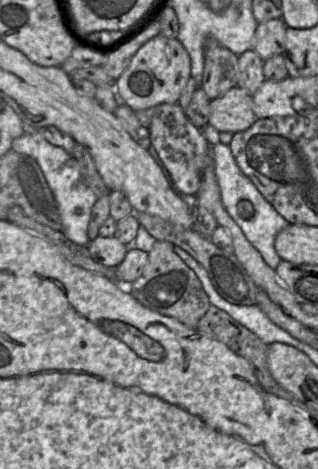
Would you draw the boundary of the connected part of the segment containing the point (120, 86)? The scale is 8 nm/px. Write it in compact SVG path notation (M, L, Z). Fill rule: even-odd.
M161 33L148 40L132 57L129 65L116 80L116 94L121 103L141 111L162 103L177 103L191 77L190 56L178 40Z

